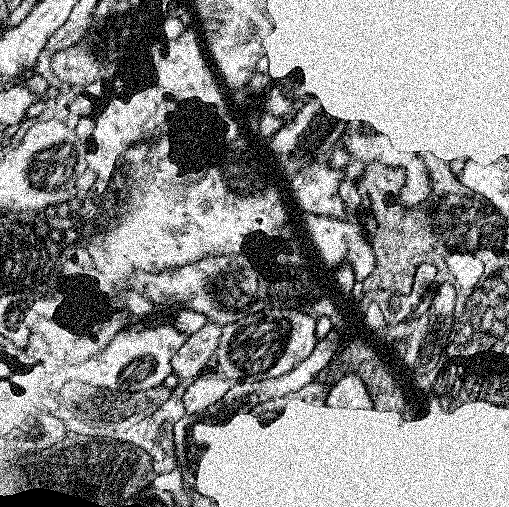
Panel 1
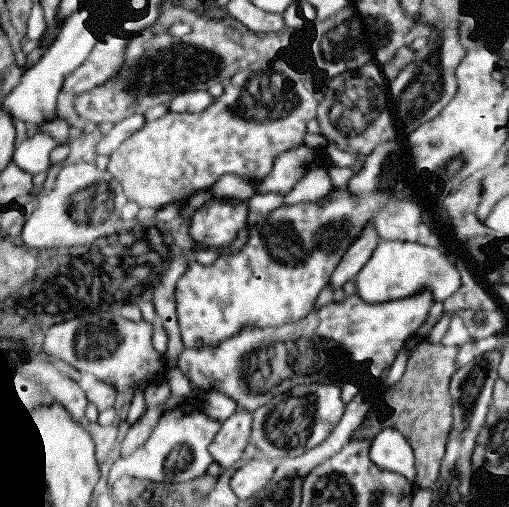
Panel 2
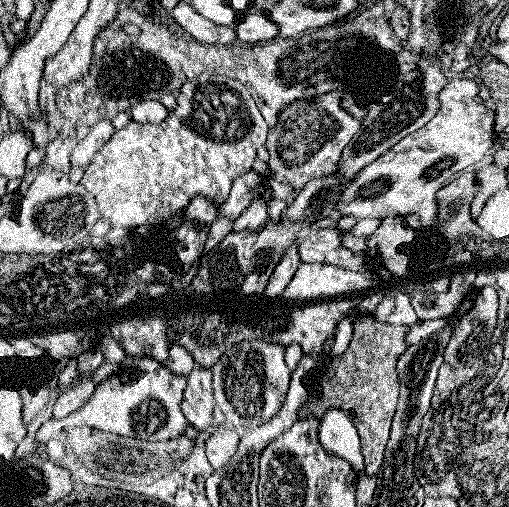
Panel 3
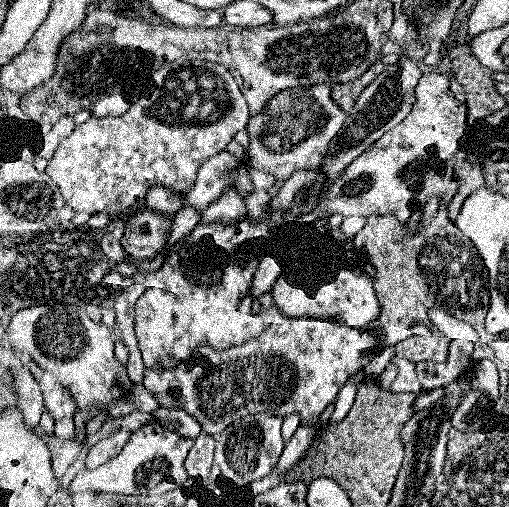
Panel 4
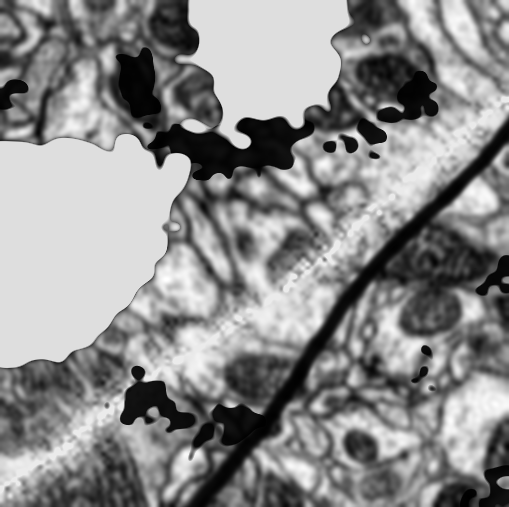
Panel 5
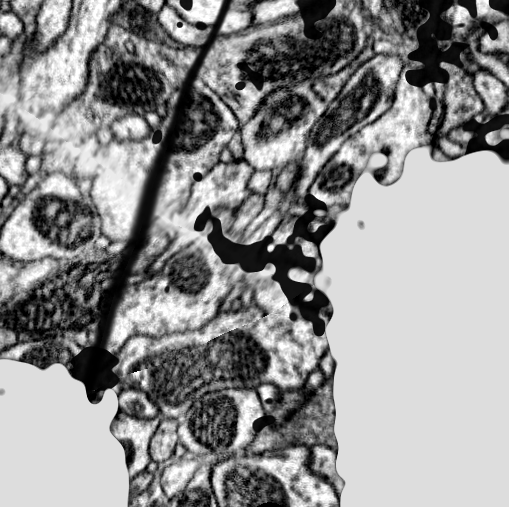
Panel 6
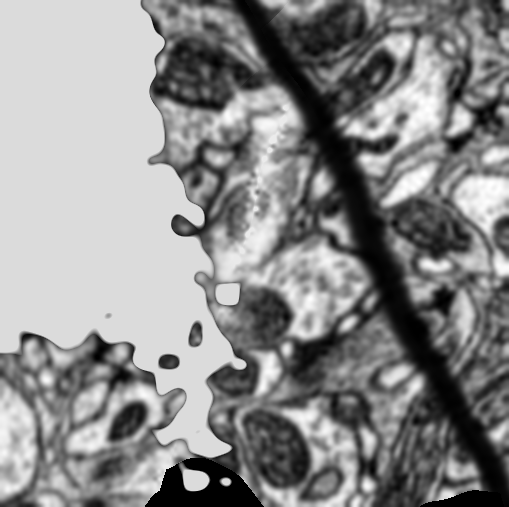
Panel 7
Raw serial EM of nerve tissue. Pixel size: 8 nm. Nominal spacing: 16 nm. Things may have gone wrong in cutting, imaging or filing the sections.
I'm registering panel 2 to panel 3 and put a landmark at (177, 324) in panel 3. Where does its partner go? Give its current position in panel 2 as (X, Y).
(250, 362)

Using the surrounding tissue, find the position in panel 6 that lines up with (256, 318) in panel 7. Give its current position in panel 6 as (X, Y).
(231, 355)

